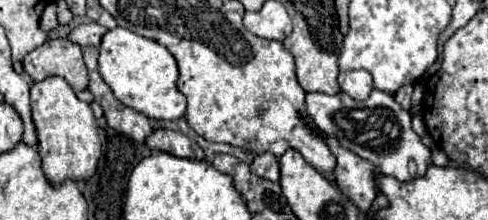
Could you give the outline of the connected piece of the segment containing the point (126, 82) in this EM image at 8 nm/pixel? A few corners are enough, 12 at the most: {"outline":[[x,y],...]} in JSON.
{"outline":[[123,27],[99,45],[99,73],[149,119],[185,115],[177,61]]}

